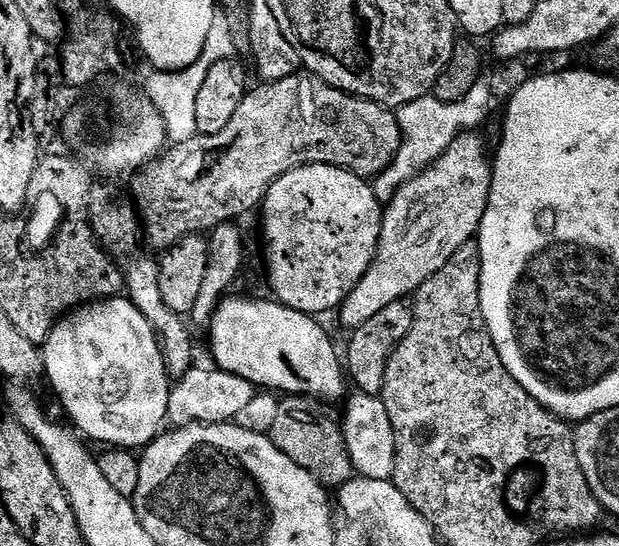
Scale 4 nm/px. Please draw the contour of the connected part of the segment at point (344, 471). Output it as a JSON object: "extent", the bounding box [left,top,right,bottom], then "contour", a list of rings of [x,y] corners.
{"extent":[270,407,354,489],"contour":[[[281,407],[278,419],[272,427],[270,439],[274,442],[274,446],[278,446],[278,450],[282,450],[282,454],[286,454],[286,458],[290,458],[290,462],[298,462],[302,470],[310,470],[310,474],[314,474],[314,478],[318,478],[321,484],[329,489],[339,489],[340,485],[349,484],[354,478],[352,459],[346,446],[343,427],[337,421],[335,424],[324,412],[315,412],[312,408]]]}

